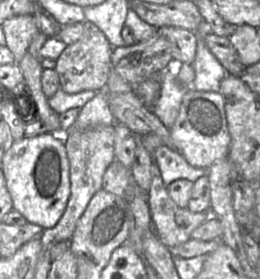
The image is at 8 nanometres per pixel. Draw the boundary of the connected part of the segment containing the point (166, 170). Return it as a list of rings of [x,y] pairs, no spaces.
[[[160,145],[151,154],[166,186],[178,179],[195,182],[198,178],[208,174],[208,169],[190,165],[175,148]]]

